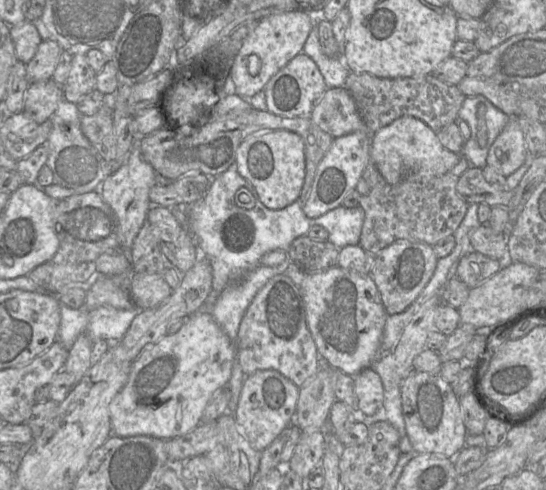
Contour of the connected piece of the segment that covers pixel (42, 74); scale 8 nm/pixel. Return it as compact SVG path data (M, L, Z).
M42 40L35 56L26 65L26 77L30 84L50 80L63 50L56 41Z

